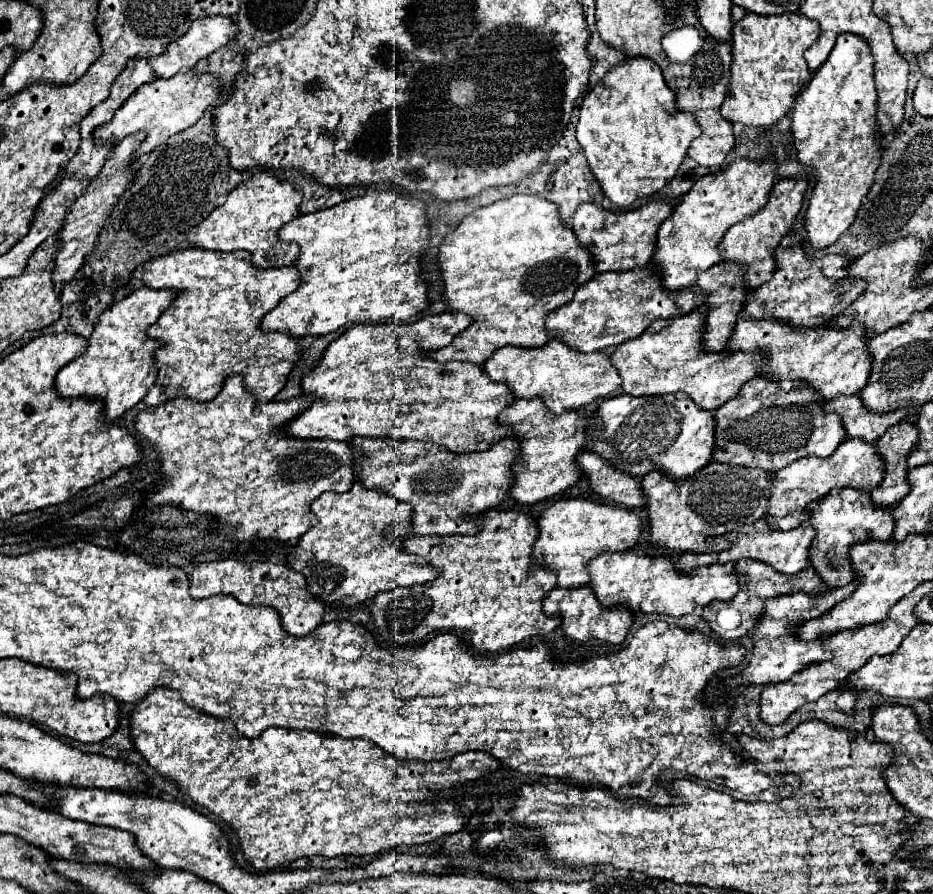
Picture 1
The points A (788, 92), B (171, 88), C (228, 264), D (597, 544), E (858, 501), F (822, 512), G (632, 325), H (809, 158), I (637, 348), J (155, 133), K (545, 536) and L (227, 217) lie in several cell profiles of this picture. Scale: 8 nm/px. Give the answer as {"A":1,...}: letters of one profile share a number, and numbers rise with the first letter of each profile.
{"A":1,"B":2,"C":3,"D":4,"E":5,"F":5,"G":6,"H":7,"I":8,"J":2,"K":4,"L":9}

